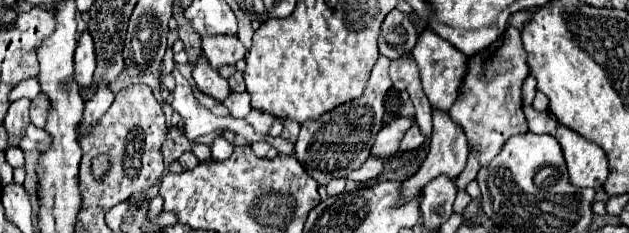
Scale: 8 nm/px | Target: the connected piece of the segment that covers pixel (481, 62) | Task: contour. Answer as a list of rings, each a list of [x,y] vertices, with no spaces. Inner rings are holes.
[[[509,26],[489,48],[467,60],[467,72],[449,116],[463,128],[469,142],[469,152],[479,152],[481,166],[489,164],[499,154],[507,138],[527,132],[527,120],[521,104],[521,84],[527,76],[527,52],[521,44],[521,32],[513,26]]]

